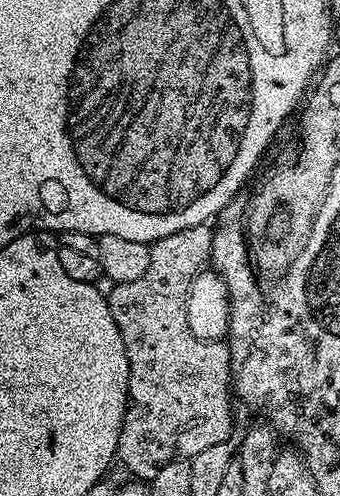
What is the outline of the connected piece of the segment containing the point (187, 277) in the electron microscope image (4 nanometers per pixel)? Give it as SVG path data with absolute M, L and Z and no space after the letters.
M209 225L193 226L192 228L184 228L180 232L172 232L172 236L164 236L160 240L156 240L150 246L150 259L148 260L148 269L144 271L144 276L140 276L140 280L128 280L127 282L117 283L113 289L110 298L110 311L112 312L112 320L116 320L116 328L120 332L120 340L124 340L124 348L128 356L128 368L130 375L128 376L128 388L130 389L129 405L126 407L126 415L122 421L120 428L120 440L118 441L117 461L126 465L126 470L138 480L149 480L156 476L156 472L164 464L176 462L179 460L189 460L200 452L204 452L204 448L213 448L215 444L224 444L230 442L232 436L230 433L234 430L234 414L230 411L230 398L232 399L232 379L230 377L230 348L225 341L206 341L198 339L192 334L192 329L188 326L188 312L186 311L186 301L189 298L189 288L192 287L193 278L200 273L207 263L210 262L210 245L214 235Z

